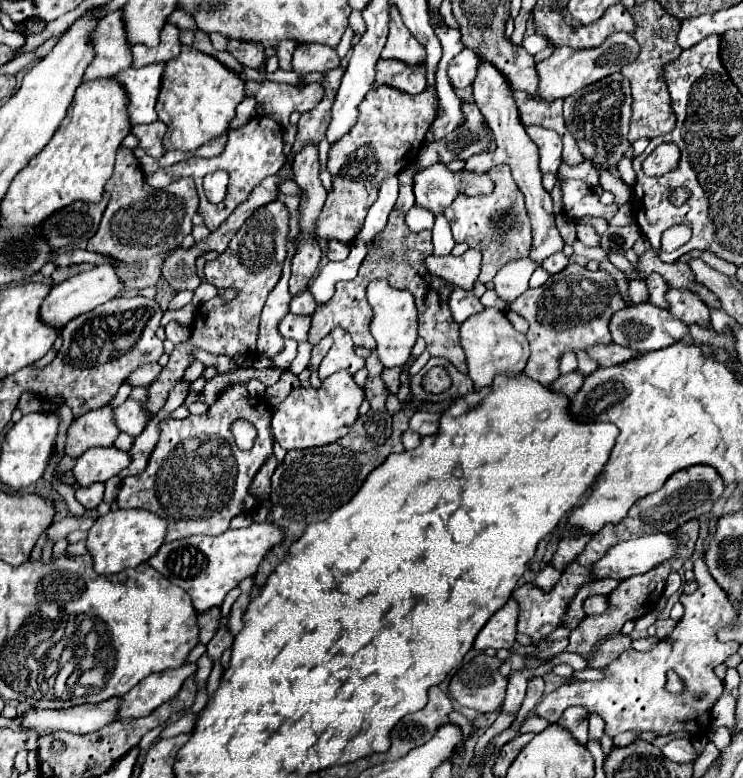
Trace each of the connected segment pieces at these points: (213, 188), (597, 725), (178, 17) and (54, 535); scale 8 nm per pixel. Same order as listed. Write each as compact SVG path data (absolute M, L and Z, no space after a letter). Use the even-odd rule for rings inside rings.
M215 171L205 177L205 195L225 195L227 189L227 173Z
M591 713L589 715L589 737L601 739L601 735L603 735L603 719L599 717L599 713Z
M183 9L173 11L173 13L169 15L169 21L171 21L171 23L175 23L175 25L179 25L179 29L199 31L199 27L197 27L197 23L195 23L193 15L191 15L191 13L187 13L187 11L183 11Z
M67 515L67 517L51 523L51 527L47 529L47 539L51 543L57 543L57 541L65 539L67 533L77 531L77 529L87 531L91 525L93 525L93 519L89 519L89 517L73 517L73 515Z

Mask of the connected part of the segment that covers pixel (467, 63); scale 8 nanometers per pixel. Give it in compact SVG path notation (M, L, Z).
M463 49L449 65L449 79L453 87L461 89L461 87L471 85L477 77L479 65L481 65L481 57L471 49Z

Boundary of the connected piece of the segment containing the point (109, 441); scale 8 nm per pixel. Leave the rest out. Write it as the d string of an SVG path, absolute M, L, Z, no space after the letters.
M111 405L91 409L79 419L75 419L67 431L65 455L79 457L83 451L101 445L113 445L119 435L115 423L115 409Z

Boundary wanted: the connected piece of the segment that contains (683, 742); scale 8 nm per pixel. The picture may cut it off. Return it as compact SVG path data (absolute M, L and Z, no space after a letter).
M673 739L663 747L663 755L671 761L691 761L697 759L689 739Z

